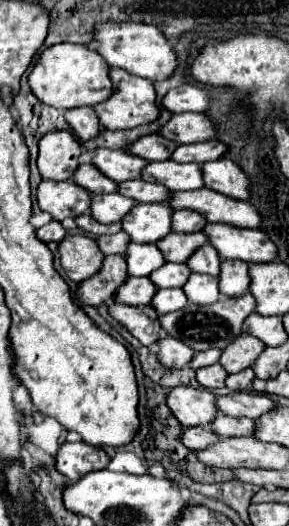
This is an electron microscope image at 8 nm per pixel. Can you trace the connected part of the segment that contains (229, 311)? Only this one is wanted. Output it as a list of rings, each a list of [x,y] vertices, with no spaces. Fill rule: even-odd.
[[[244,293],[240,297],[224,297],[222,295],[214,305],[188,303],[180,311],[162,315],[160,327],[166,335],[172,335],[172,337],[184,341],[194,351],[206,351],[210,347],[224,349],[242,333],[242,323],[254,309],[256,309],[256,299],[250,293]]]

